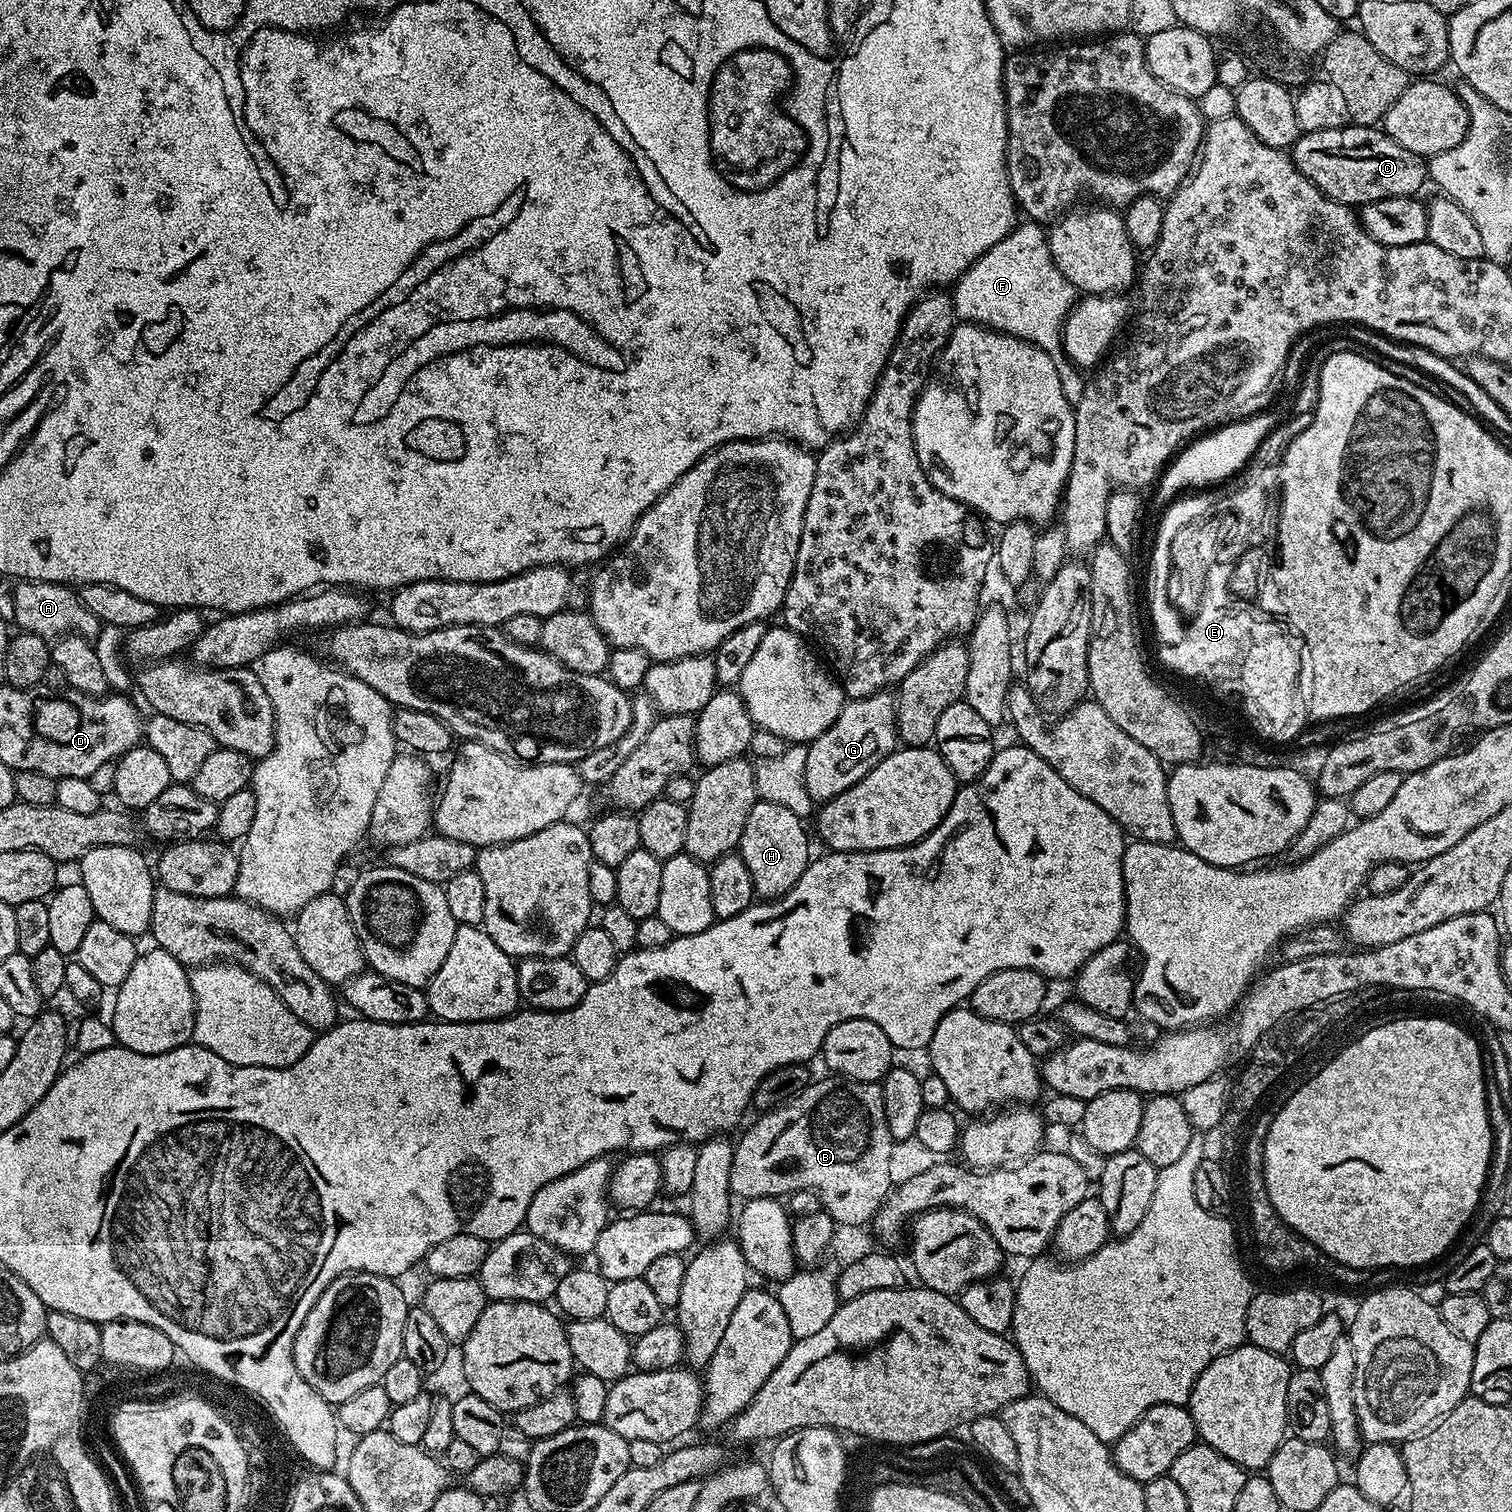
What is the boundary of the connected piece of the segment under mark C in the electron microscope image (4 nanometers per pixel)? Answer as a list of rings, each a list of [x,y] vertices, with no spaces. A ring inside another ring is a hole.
[[[1344,126],[1334,130],[1305,132],[1290,149],[1296,169],[1318,190],[1339,204],[1363,206],[1395,196],[1416,196],[1429,179],[1425,157],[1398,146],[1394,138],[1376,126]]]

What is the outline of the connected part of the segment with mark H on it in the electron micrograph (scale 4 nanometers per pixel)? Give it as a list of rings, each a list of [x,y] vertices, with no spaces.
[[[757,799],[750,810],[746,827],[742,830],[738,854],[742,862],[746,862],[746,870],[750,870],[756,896],[761,901],[779,900],[785,896],[808,868],[808,832],[804,824],[802,817],[778,802]]]

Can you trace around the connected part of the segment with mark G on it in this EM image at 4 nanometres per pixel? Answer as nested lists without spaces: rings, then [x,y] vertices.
[[[891,691],[848,700],[832,725],[807,745],[806,790],[810,790],[810,798],[823,802],[842,794],[842,790],[850,790],[897,747],[896,696]]]

